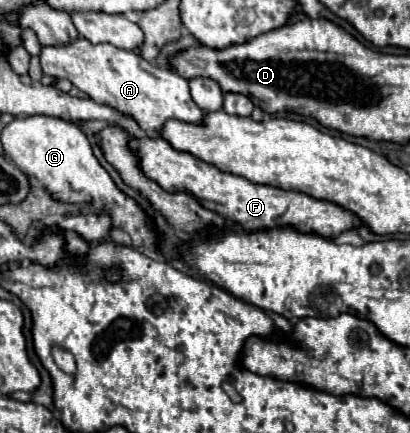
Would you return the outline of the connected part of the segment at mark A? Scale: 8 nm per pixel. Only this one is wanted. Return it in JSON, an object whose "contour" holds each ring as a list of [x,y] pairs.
{"contour":[[[80,37],[64,47],[44,47],[40,65],[44,75],[68,79],[96,103],[132,117],[142,131],[160,133],[168,119],[196,125],[204,123],[204,111],[194,103],[188,81],[170,69],[152,67],[134,51],[118,49],[110,43],[92,45],[88,39]]]}

